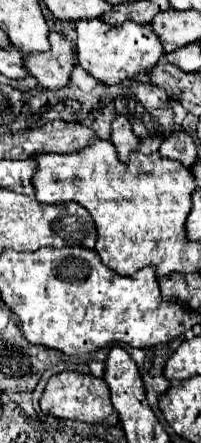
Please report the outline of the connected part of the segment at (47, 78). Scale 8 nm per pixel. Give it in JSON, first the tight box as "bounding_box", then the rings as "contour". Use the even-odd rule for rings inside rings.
{"bounding_box":[24,33,76,89],"contour":[[[50,33],[50,49],[46,53],[24,55],[24,67],[38,79],[44,89],[58,89],[68,85],[70,73],[76,65],[76,53],[72,43],[64,41],[60,33]]]}

